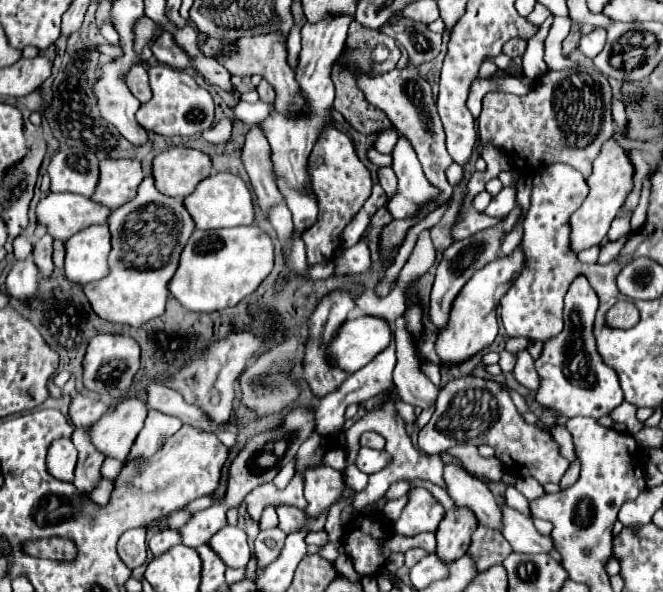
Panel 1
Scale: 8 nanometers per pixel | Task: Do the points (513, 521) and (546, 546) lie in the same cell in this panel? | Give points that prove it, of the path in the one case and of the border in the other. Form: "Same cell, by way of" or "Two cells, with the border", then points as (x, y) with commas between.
Same cell, by way of (531, 535)

